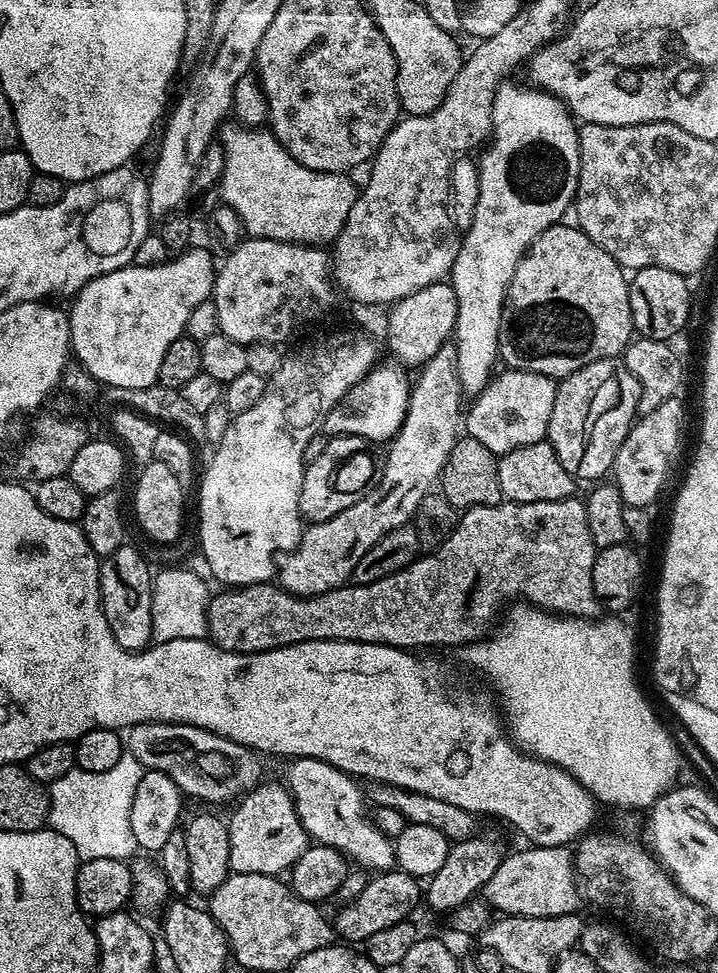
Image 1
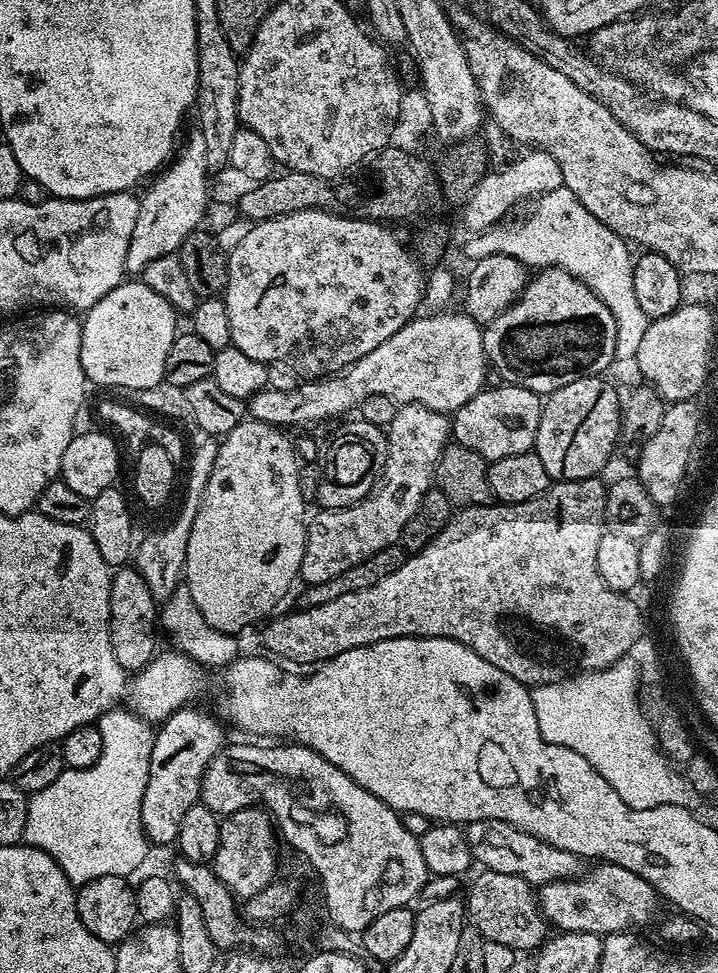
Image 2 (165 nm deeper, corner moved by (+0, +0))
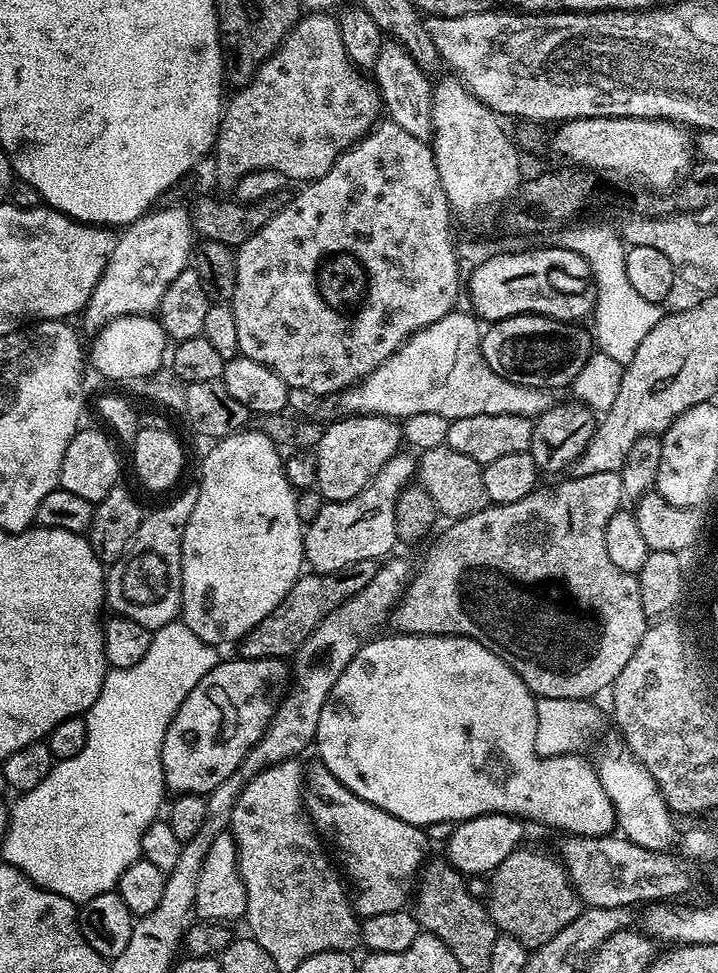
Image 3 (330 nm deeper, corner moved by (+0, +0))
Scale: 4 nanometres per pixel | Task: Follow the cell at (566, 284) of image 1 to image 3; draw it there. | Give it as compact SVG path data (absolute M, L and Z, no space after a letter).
M535 314L511 316L489 323L483 329L480 345L490 370L502 378L522 386L549 390L567 389L594 352L594 340L589 329L587 332L579 323Z

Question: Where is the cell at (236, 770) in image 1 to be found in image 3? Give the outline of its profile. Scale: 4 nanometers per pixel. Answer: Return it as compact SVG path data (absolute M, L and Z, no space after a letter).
M313 764L306 772L306 812L317 833L340 847L343 875L352 880L358 892L353 897L353 907L361 917L404 908L426 863L424 847L428 848L430 843L423 827L399 820L394 814L358 798L323 764Z

